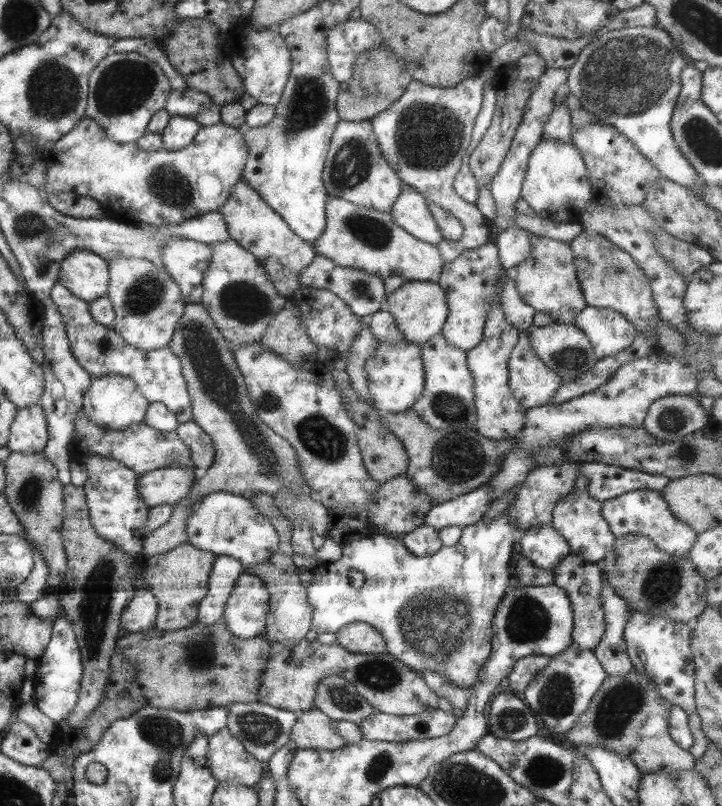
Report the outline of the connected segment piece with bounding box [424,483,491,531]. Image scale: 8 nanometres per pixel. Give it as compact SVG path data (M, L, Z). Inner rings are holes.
M487 483L446 502L438 503L429 510L424 524L434 530L442 530L447 526L465 526L477 524L483 518L484 512L490 507Z

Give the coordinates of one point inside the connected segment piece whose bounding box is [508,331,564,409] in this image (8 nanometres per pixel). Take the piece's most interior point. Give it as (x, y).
(533, 384)

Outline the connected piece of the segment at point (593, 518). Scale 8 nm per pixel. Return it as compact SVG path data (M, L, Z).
M573 490L562 497L553 507L552 526L566 539L572 553L585 558L587 562L600 561L614 550L617 537L612 534L609 524L601 513L602 503L592 498L588 491Z

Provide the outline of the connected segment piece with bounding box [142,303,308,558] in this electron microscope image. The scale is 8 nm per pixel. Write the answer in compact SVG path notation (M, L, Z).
M202 303L186 305L167 347L180 360L192 407L192 421L211 437L215 459L211 467L196 478L187 498L175 506L170 520L146 536L142 554L147 558L170 552L187 542L186 521L191 506L209 492L224 491L238 496L264 493L275 498L284 487L296 494L308 490L294 449L256 414L233 350Z

